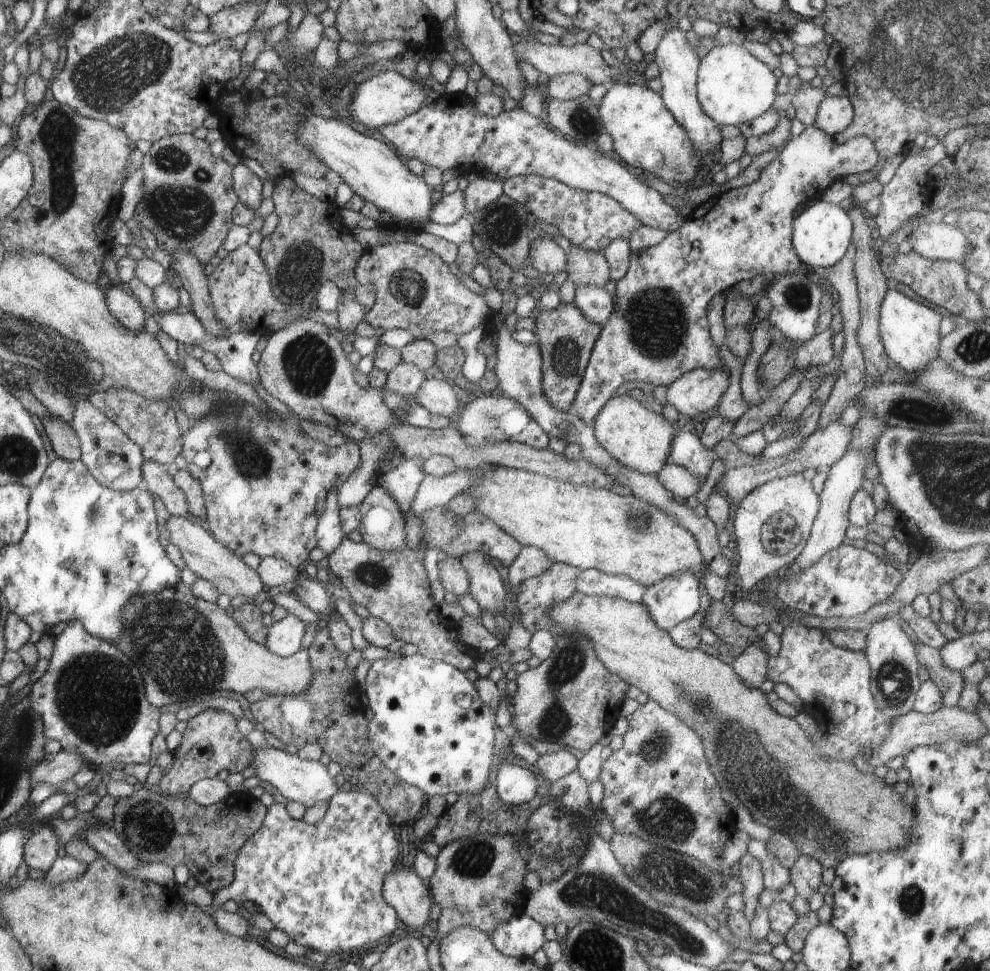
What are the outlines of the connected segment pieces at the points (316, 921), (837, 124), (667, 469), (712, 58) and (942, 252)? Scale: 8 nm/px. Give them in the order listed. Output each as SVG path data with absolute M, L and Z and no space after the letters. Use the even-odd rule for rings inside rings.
M345 787L330 800L330 806L328 806L326 815L317 824L306 824L303 820L294 820L294 818L291 818L290 814L288 814L285 804L278 802L272 804L272 806L267 809L267 817L263 822L263 827L239 852L239 856L235 862L235 881L232 882L231 886L226 886L226 888L214 893L213 903L225 908L237 906L245 901L253 902L258 908L258 911L267 916L276 929L286 933L291 941L304 946L306 949L322 952L322 954L330 953L331 955L336 955L342 952L354 952L354 948L366 946L366 944L370 944L370 942L376 942L376 940L380 940L380 938L395 934L400 918L398 918L396 910L391 908L383 898L383 883L384 876L386 876L394 866L399 864L401 848L396 839L396 834L392 829L393 823L391 817L386 814L383 804L378 804L378 801L374 795L370 794L370 791Z
M845 95L826 96L816 114L815 127L822 130L825 134L835 137L843 132L853 120L853 105Z
M669 462L660 470L657 478L674 497L682 499L696 497L700 486L704 484L700 478L694 476L694 472L688 472L688 468Z
M740 44L715 45L701 59L697 73L697 98L706 116L716 125L734 125L755 120L772 109L776 98L774 72Z
M944 222L920 224L909 236L912 251L923 258L943 259L953 262L964 262L968 258L968 240L964 232L955 225Z

